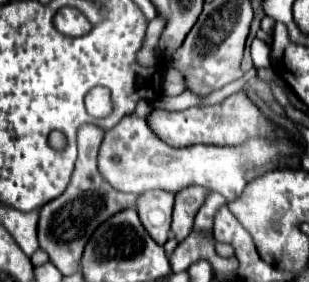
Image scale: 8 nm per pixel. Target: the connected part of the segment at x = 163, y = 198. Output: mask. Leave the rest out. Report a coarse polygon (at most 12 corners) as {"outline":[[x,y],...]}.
{"outline":[[141,193],[137,213],[159,245],[169,235],[173,193]]}

